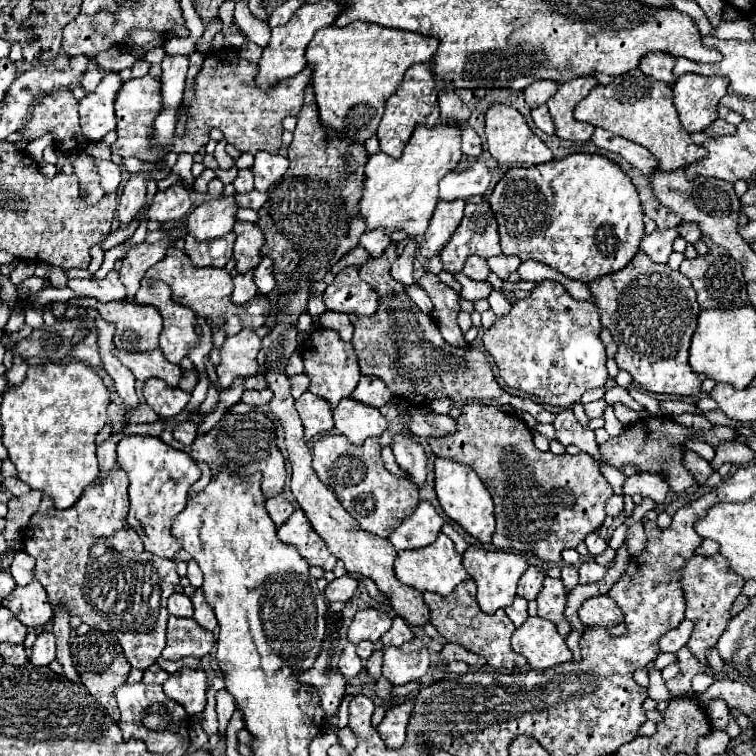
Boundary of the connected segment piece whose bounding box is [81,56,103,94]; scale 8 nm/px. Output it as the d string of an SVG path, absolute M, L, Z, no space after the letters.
M87 56L87 58L89 58L89 66L87 66L85 74L81 76L81 84L83 84L85 92L89 94L89 92L93 92L93 90L97 88L97 84L99 84L101 78L103 78L103 74L101 74L101 70L99 70L99 64L97 64L95 56Z

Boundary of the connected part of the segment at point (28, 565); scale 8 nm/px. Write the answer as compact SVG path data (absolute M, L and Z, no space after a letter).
M15 552L9 572L17 586L27 586L33 580L33 558L29 558L25 552Z

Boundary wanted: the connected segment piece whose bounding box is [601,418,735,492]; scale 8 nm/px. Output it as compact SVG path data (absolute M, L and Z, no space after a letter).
M647 418L647 420L641 420L641 422L637 422L637 424L629 426L629 428L625 428L623 434L609 438L601 446L601 454L615 468L623 468L625 464L631 464L631 466L637 468L637 472L657 472L669 482L669 488L673 492L683 492L683 490L687 490L689 486L695 484L693 476L683 466L685 440L689 436L701 438L701 440L709 442L711 446L717 446L717 444L721 444L725 440L735 438L735 430L729 428L729 426L715 426L709 432L695 432L691 428L675 424L669 418Z

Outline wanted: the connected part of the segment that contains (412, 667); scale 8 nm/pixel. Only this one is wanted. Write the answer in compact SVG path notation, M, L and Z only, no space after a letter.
M413 638L399 648L385 646L383 652L383 676L395 686L415 682L429 670L429 650L421 638Z

